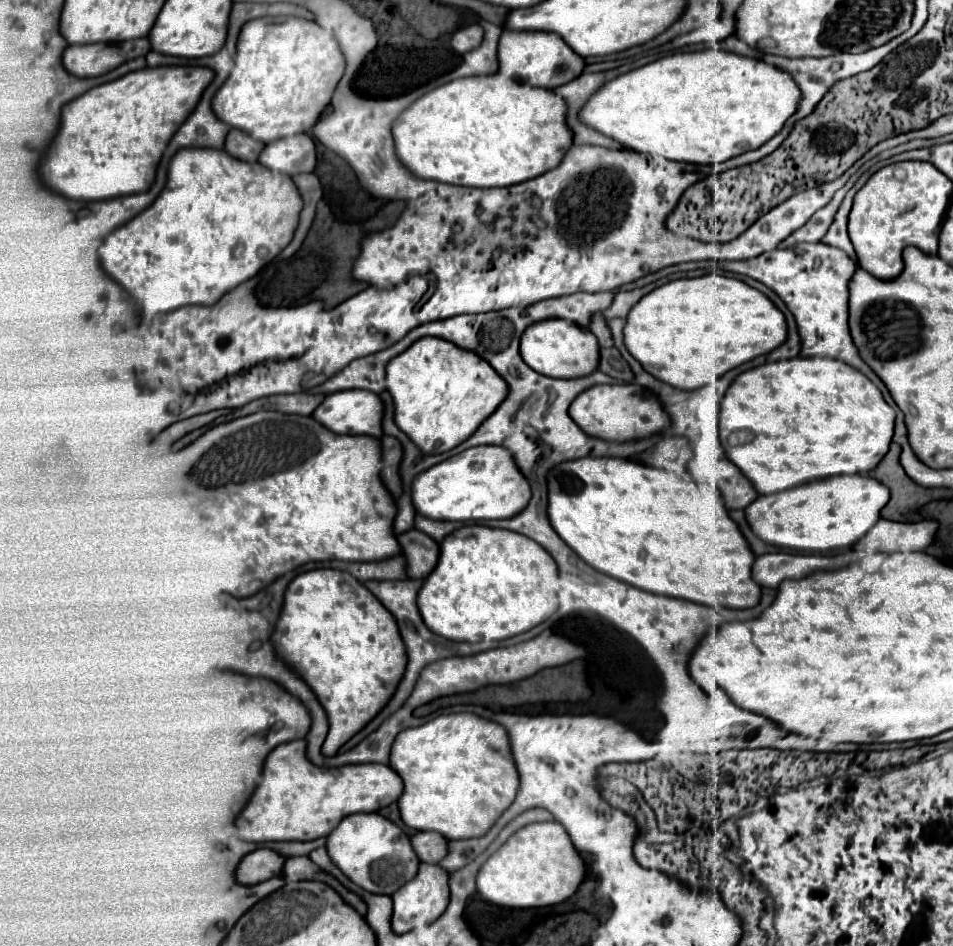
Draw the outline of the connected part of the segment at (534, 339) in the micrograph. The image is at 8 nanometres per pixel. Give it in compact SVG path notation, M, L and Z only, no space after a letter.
M547 319L533 323L521 337L521 357L537 373L547 377L577 379L591 375L599 367L599 343L597 337L575 323L563 319Z

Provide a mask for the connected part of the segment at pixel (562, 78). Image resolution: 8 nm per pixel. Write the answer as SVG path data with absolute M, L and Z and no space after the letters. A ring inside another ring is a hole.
M503 31L499 41L499 73L521 83L557 89L575 77L579 77L585 69L585 59L575 55L559 35L551 35L545 31Z

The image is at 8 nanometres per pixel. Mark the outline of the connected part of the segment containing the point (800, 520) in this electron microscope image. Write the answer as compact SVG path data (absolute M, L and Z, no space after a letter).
M835 475L823 481L811 481L781 493L761 495L745 509L747 521L757 537L777 547L803 551L835 551L851 547L877 521L889 501L889 489L863 475Z

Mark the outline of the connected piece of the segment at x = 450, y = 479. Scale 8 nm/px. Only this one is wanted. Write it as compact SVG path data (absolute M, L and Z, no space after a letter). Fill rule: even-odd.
M499 445L471 447L415 477L415 509L437 521L481 521L507 519L523 511L531 501L531 483L517 467L511 451Z

